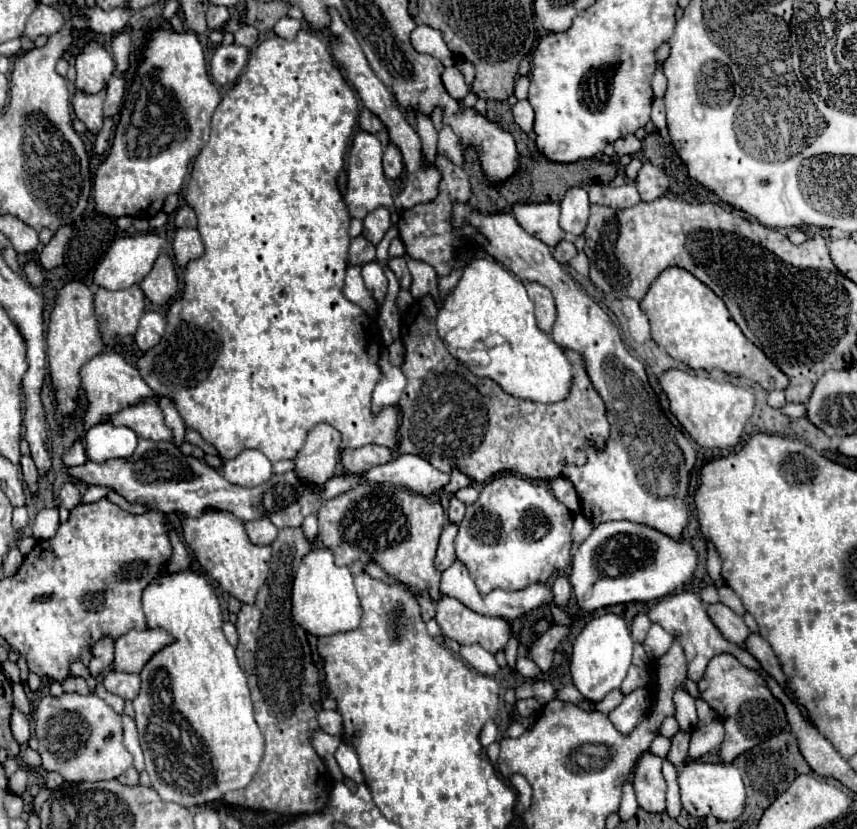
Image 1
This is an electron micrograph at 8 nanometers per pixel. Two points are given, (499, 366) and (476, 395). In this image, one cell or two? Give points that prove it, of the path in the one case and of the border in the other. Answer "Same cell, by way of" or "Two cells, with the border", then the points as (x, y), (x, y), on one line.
Two cells, with the border (468, 366), (473, 374), (491, 378), (511, 396), (541, 402)

